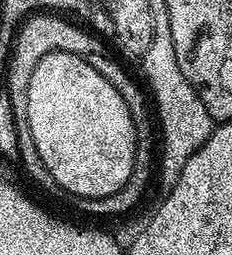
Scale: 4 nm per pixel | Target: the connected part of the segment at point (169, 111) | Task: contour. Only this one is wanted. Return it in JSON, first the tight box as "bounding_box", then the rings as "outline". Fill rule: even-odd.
{"bounding_box":[141,22,215,194],"outline":[[[167,22],[163,26],[163,40],[159,40],[159,33],[154,32],[153,46],[143,58],[141,67],[155,96],[155,114],[158,123],[159,120],[161,122],[163,132],[161,159],[157,162],[157,184],[161,192],[166,194],[176,185],[179,177],[171,176],[171,180],[167,180],[167,168],[179,168],[180,172],[183,171],[187,159],[211,136],[215,121],[205,110],[204,103],[193,90],[192,84],[181,73],[181,68],[177,66],[176,51],[173,49],[172,35]],[[154,48],[159,48],[159,52],[155,52]]]}

